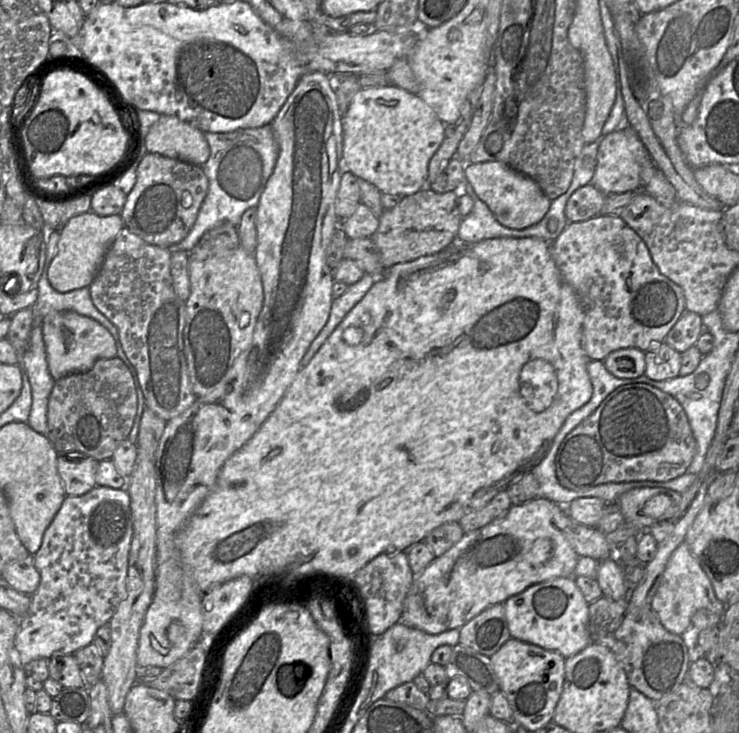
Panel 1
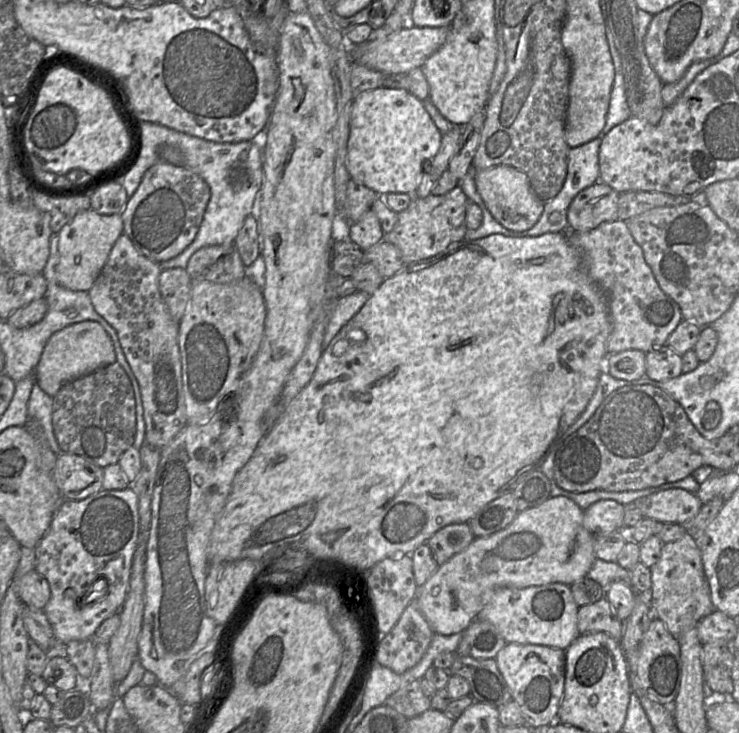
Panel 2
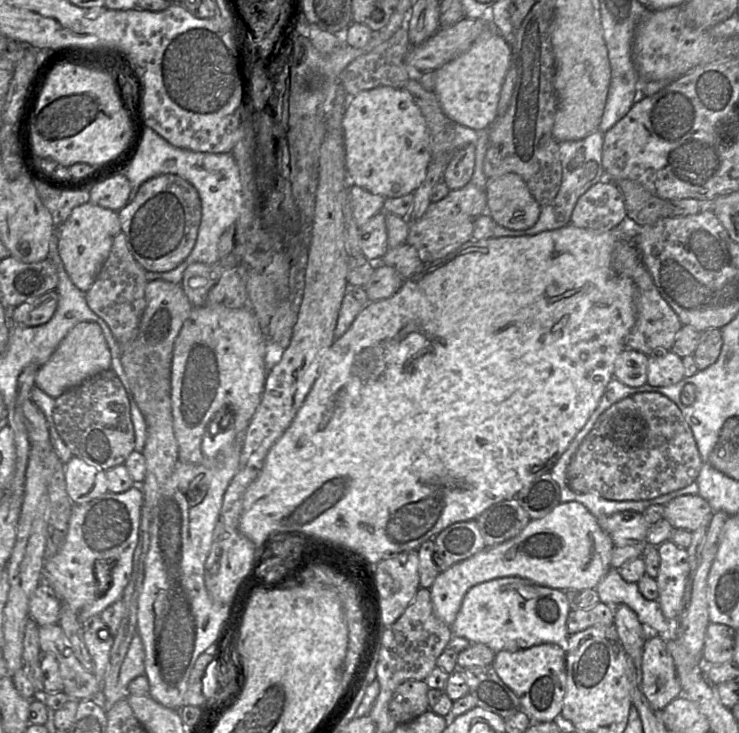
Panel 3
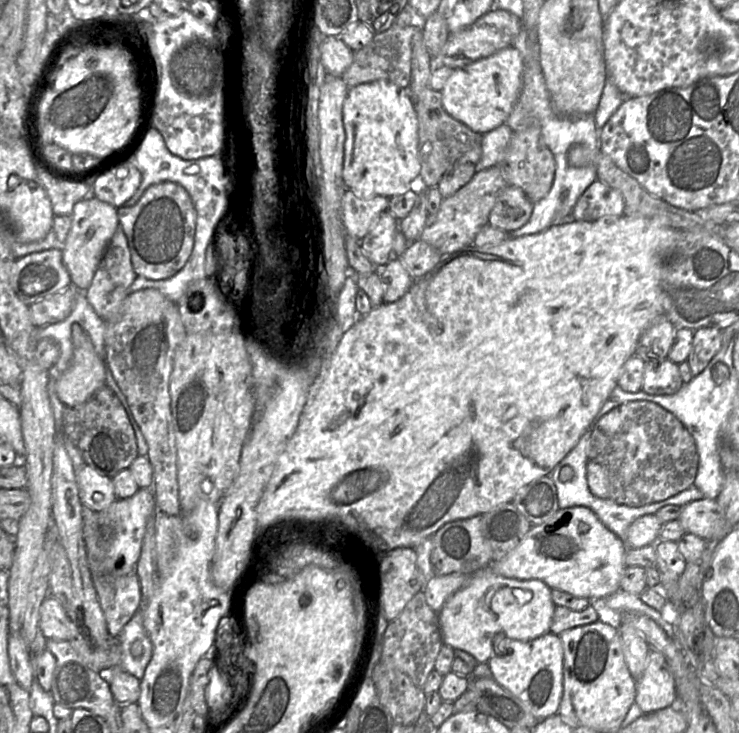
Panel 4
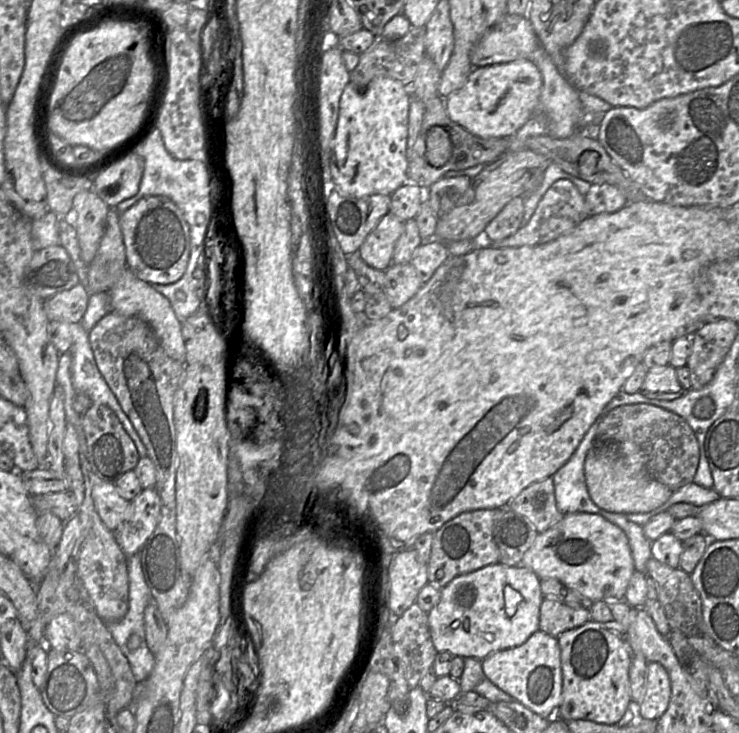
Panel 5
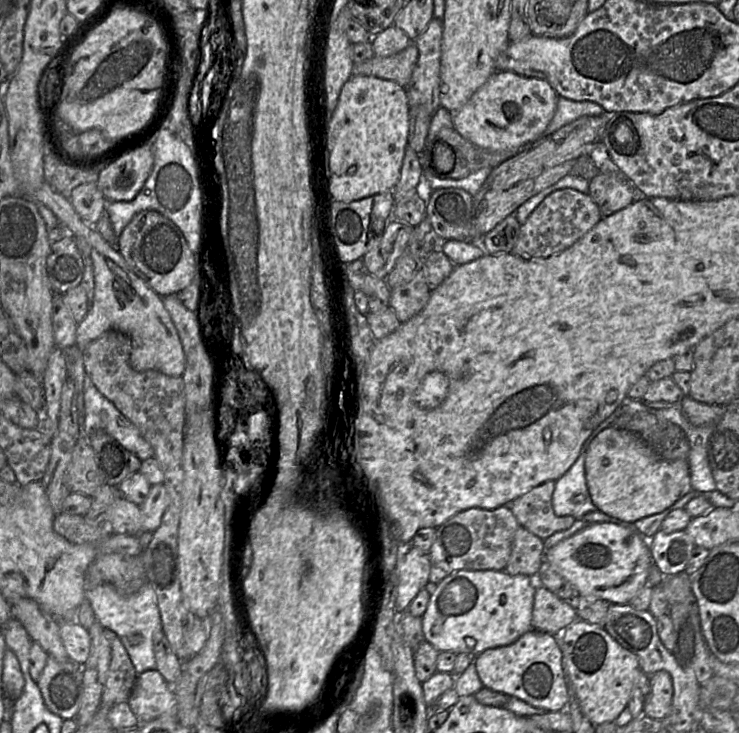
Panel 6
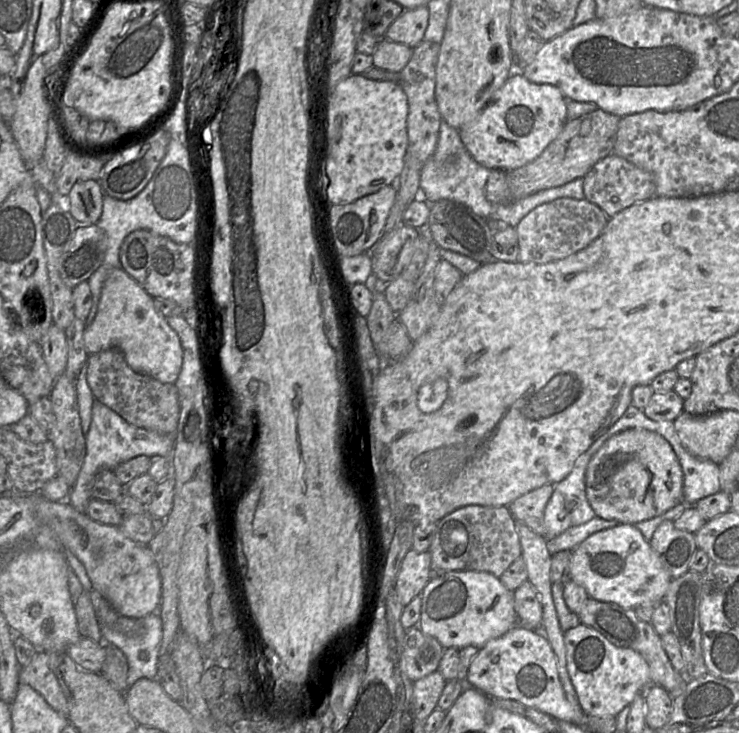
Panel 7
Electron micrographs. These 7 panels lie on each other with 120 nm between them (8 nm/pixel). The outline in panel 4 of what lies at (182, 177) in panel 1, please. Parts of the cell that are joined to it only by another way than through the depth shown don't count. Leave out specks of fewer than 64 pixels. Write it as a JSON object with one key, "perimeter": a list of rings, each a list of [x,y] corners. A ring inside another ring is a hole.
{"perimeter":[[[170,181],[153,184],[135,205],[117,208],[117,215],[137,276],[150,280],[167,279],[185,266],[194,247],[197,212],[183,186]]]}

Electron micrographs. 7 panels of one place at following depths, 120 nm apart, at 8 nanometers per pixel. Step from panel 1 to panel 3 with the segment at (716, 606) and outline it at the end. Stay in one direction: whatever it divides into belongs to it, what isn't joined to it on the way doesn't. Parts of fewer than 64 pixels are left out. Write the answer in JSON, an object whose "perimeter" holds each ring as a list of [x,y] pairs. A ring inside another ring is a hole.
{"perimeter":[[[671,540],[659,545],[658,551],[660,568],[655,578],[659,590],[658,602],[667,619],[678,619],[690,574],[688,551]]]}

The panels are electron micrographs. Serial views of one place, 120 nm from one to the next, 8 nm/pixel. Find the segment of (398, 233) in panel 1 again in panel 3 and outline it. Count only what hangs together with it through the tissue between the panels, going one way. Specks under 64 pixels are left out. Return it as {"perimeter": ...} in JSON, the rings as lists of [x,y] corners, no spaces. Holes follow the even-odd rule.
{"perimeter":[[[471,181],[460,189],[450,190],[441,200],[430,203],[424,215],[409,222],[407,244],[413,246],[424,264],[442,260],[472,239],[477,218],[487,212],[485,189],[478,188]]]}

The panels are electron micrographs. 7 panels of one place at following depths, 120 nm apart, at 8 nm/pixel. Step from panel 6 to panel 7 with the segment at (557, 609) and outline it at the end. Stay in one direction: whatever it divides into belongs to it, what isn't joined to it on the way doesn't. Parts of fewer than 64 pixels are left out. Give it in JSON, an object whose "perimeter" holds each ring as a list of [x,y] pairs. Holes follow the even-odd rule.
{"perimeter":[[[526,580],[514,592],[514,609],[520,622],[525,627],[541,629],[542,606],[535,587]]]}

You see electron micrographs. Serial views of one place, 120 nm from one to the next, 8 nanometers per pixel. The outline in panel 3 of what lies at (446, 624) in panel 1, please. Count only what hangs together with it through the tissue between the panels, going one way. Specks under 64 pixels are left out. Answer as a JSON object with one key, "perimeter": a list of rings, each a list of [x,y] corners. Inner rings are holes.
{"perimeter":[[[574,501],[560,502],[545,517],[530,519],[514,538],[486,547],[470,558],[439,572],[429,588],[435,614],[451,626],[470,588],[501,577],[520,577],[561,591],[596,588],[611,569],[614,547],[611,537],[584,505]]]}

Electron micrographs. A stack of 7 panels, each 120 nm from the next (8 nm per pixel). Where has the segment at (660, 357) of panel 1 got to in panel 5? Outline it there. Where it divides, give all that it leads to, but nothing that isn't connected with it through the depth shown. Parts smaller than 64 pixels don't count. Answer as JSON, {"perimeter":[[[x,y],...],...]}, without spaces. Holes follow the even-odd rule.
{"perimeter":[[[669,364],[647,370],[640,392],[650,399],[674,400],[681,397],[686,390],[677,378],[676,368]]]}

